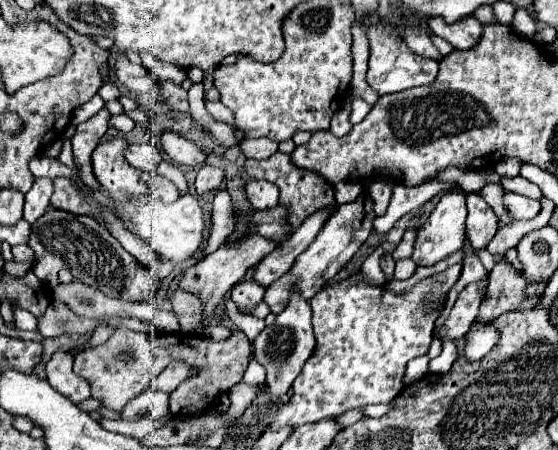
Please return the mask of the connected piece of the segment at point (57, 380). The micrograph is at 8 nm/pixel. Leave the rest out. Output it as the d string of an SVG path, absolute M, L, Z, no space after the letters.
M72 347L54 353L54 357L46 365L46 375L56 391L62 391L62 395L78 405L90 399L90 383L72 371L74 359L70 357L70 351Z

